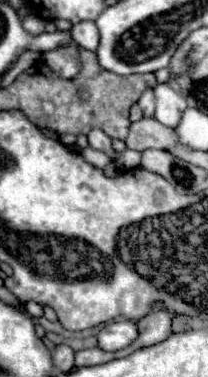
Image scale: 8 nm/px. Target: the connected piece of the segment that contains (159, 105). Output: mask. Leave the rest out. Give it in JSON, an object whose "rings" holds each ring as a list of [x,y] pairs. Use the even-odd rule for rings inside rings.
{"rings":[[[158,84],[154,88],[156,94],[156,120],[162,122],[168,128],[176,128],[176,124],[180,122],[182,110],[186,108],[186,100],[180,92],[176,92],[174,88],[170,88],[170,84]]]}

